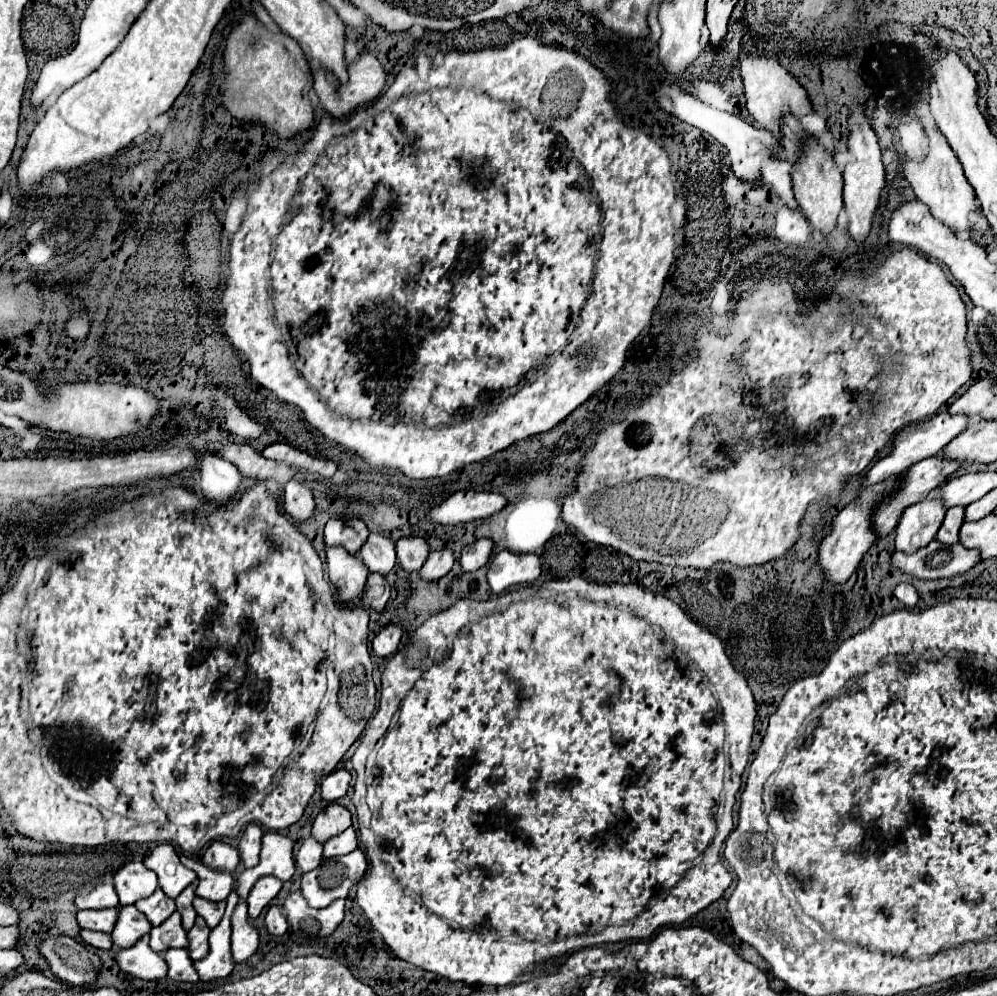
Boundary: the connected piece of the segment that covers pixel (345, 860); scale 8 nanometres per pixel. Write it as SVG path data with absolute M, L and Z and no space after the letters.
M357 848L335 860L323 862L319 868L303 874L301 892L313 908L325 908L339 898L347 898L351 886L355 886L367 872L367 858Z

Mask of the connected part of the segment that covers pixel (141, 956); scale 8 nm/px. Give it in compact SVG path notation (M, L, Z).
M143 936L135 946L117 952L115 960L123 972L141 980L157 980L167 976L165 960L161 954L151 950L149 936Z

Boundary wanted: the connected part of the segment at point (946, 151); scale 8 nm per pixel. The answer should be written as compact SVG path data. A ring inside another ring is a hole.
M925 128L925 132L929 136L929 154L923 162L905 160L905 166L903 166L905 178L913 186L913 192L917 194L917 198L931 208L931 212L937 220L941 220L947 228L951 228L953 234L969 236L969 232L973 230L973 224L971 224L969 216L973 212L981 210L981 206L977 202L977 196L973 194L973 188L967 182L957 156L949 148L943 134L933 130L933 128Z

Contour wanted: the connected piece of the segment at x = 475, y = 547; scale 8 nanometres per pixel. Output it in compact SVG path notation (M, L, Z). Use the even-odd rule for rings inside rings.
M483 538L483 540L477 540L469 546L465 546L461 550L461 556L459 556L459 562L461 562L461 570L463 572L475 572L479 570L481 566L485 566L489 562L489 556L491 556L491 548L493 548L493 542Z

